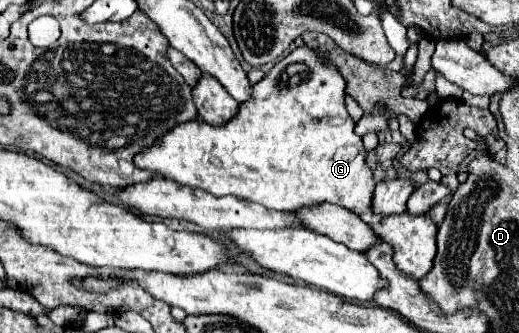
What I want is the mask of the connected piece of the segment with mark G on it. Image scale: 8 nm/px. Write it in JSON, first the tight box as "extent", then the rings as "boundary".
{"extent":[135,46,437,282],"boundary":[[[305,46],[295,48],[287,58],[279,60],[269,74],[253,84],[251,98],[239,104],[239,112],[223,126],[207,124],[205,120],[189,120],[173,126],[161,138],[157,138],[149,148],[135,156],[135,164],[149,172],[155,172],[177,184],[187,184],[191,188],[201,188],[213,196],[233,194],[249,202],[257,202],[271,210],[287,210],[301,206],[313,206],[317,202],[333,202],[355,210],[381,238],[393,246],[395,266],[419,282],[433,264],[435,256],[435,236],[437,226],[429,216],[401,216],[381,218],[371,212],[371,192],[375,188],[371,170],[365,164],[365,152],[361,138],[353,132],[355,122],[345,110],[345,80],[339,76],[337,68],[323,66],[317,54]]]}

